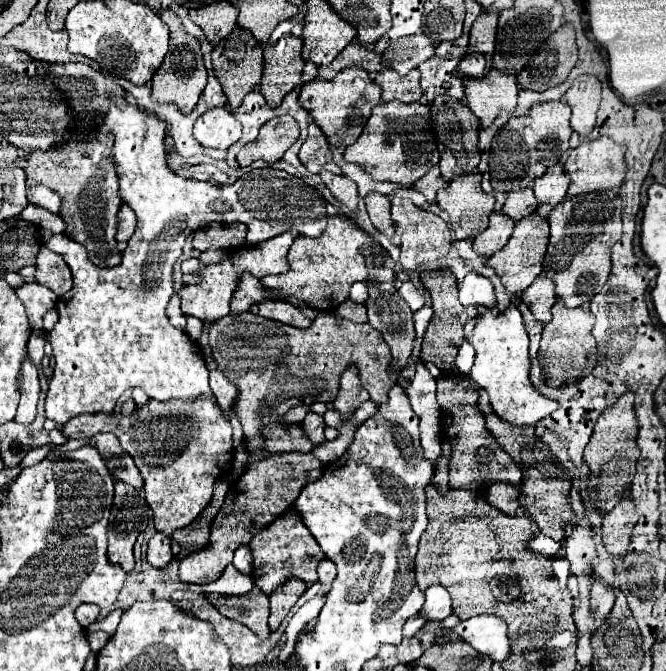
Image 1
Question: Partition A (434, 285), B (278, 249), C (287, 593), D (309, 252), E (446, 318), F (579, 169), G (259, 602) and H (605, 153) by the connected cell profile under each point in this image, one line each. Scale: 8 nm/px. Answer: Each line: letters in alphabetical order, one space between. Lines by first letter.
A E
B
C
D
F H
G

